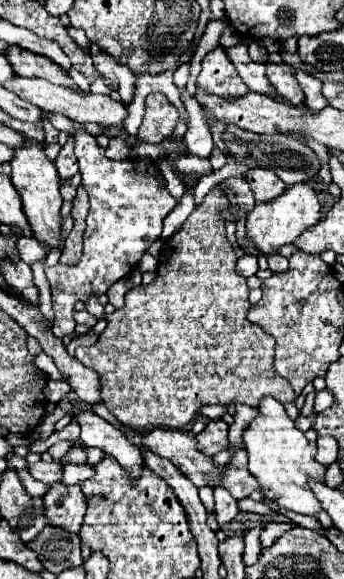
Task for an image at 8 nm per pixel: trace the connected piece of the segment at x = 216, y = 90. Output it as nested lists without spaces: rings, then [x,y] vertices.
[[[223,47],[213,49],[201,61],[201,73],[197,75],[197,89],[209,95],[223,95],[225,99],[235,99],[247,95],[249,87],[237,75],[235,67],[227,59]]]

